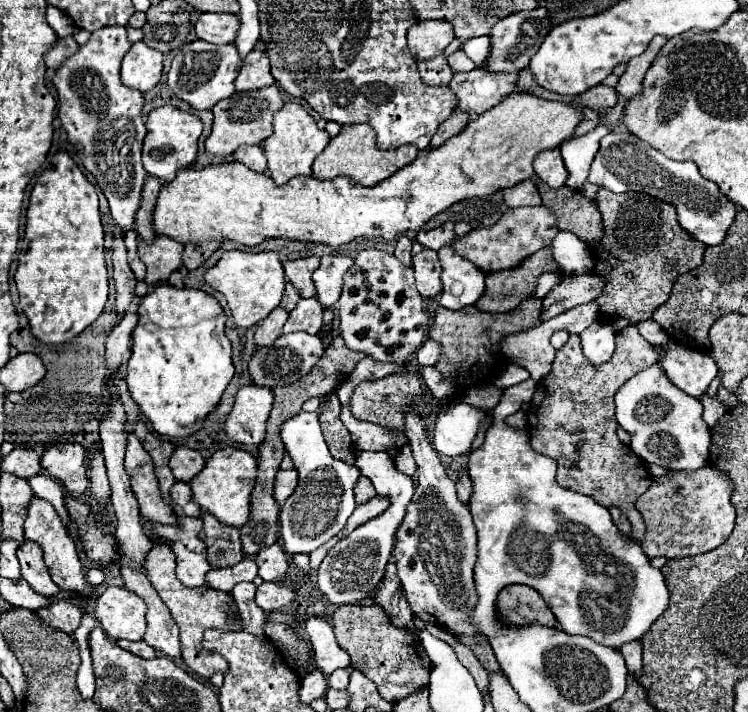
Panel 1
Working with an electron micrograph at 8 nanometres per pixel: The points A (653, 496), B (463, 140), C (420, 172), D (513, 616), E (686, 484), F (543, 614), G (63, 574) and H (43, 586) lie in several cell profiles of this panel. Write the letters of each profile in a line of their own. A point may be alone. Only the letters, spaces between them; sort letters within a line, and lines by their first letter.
A E
B C
D F
G
H

